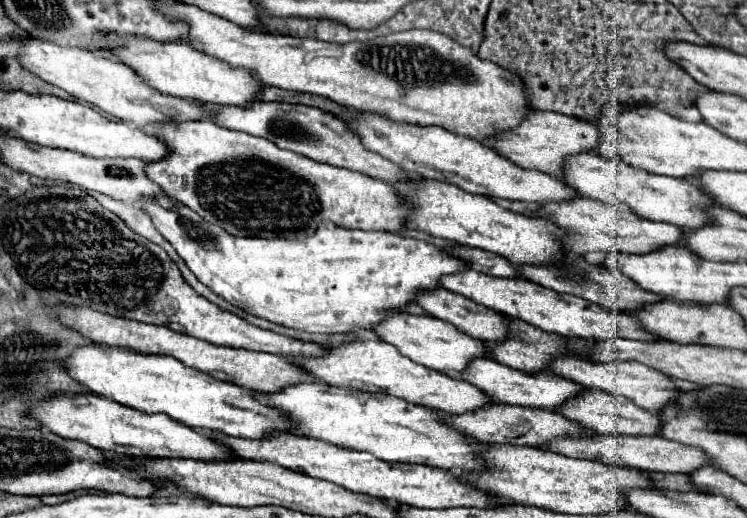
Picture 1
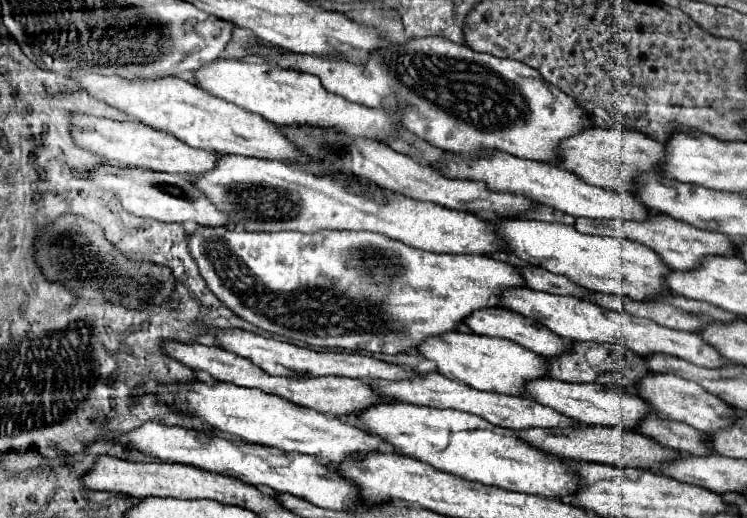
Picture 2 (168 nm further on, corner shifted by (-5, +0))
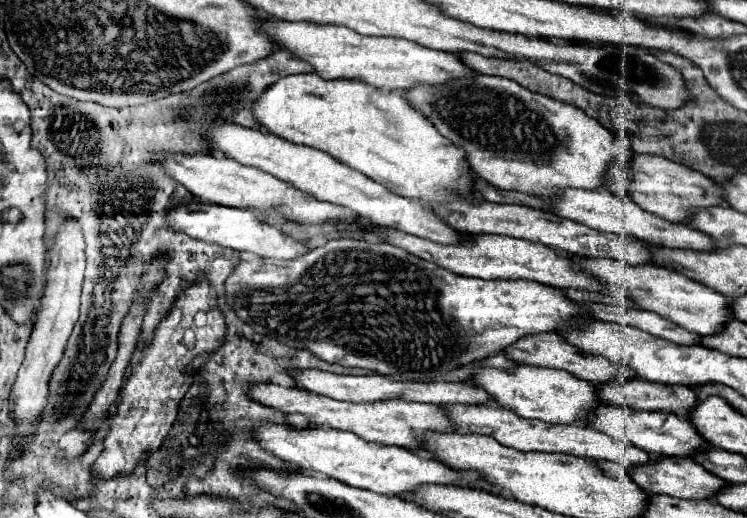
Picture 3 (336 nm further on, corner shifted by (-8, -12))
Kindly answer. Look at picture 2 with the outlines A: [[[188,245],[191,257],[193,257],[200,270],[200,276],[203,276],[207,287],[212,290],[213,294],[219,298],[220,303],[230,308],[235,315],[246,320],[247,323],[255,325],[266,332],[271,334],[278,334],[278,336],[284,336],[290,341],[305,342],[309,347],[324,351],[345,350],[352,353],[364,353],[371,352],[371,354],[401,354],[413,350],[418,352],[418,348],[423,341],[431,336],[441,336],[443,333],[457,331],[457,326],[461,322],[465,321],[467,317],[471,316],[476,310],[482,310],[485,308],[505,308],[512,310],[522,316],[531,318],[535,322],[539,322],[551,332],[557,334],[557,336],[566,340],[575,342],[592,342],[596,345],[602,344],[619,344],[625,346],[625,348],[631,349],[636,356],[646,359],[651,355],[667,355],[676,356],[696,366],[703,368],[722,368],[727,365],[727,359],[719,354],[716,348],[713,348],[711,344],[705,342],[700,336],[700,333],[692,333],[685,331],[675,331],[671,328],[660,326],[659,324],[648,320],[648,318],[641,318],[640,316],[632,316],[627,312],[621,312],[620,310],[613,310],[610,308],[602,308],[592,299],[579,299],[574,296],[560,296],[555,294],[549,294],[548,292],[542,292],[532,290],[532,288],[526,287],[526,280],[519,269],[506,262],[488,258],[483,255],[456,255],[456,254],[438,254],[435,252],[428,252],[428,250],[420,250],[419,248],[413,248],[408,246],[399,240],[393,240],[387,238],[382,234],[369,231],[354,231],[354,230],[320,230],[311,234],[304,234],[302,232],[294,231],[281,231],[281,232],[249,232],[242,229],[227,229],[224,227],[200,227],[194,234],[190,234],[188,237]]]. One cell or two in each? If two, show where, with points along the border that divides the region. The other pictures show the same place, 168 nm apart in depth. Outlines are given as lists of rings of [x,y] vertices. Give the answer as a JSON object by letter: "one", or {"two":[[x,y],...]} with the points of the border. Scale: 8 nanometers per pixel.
{"A":{"two":[[525,287],[507,289],[501,295],[501,303],[503,305]]}}

